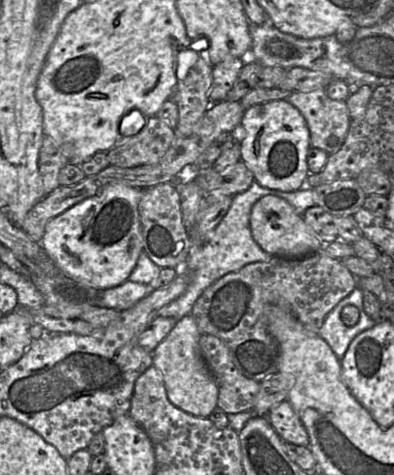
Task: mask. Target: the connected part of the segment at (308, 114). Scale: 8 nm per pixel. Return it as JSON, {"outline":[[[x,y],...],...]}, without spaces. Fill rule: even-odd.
{"outline":[[[325,88],[293,92],[286,100],[304,117],[311,147],[324,150],[329,155],[341,148],[351,122],[346,101],[329,98]]]}

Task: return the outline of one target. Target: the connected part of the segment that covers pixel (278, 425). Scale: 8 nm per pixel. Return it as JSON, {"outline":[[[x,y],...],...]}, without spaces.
{"outline":[[[288,400],[273,407],[266,417],[285,442],[309,447],[306,428]]]}

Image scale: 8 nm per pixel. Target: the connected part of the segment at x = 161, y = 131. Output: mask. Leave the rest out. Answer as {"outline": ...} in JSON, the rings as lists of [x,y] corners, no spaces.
{"outline":[[[152,116],[137,134],[120,139],[107,152],[110,165],[121,168],[155,165],[165,155],[175,135],[175,129],[158,116]]]}

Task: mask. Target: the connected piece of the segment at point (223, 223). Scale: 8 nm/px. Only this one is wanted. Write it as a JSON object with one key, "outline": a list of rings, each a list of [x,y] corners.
{"outline":[[[256,181],[246,191],[234,195],[226,215],[211,232],[211,238],[203,245],[191,246],[186,264],[181,268],[189,275],[189,284],[186,291],[176,300],[162,307],[158,311],[157,317],[171,317],[179,321],[191,313],[194,304],[203,292],[224,275],[236,272],[250,263],[271,260],[273,255],[265,252],[255,242],[250,230],[251,209],[256,201],[266,195],[277,196],[286,200],[300,216],[303,216],[308,208],[316,206],[317,203],[317,194],[312,188],[303,187],[292,192],[283,192],[265,188]]]}

